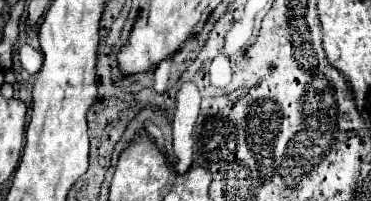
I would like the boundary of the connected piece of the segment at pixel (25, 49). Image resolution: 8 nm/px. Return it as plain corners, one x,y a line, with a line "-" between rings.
21,45
19,55
21,55
21,65
29,71
29,75
39,73
39,69
43,65
43,55
37,49
33,49
31,45

